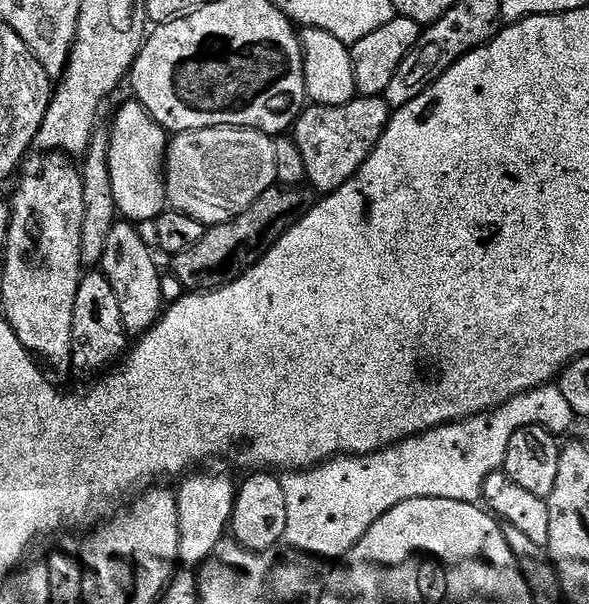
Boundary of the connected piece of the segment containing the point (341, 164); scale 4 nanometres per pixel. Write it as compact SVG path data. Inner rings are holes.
M357 95L346 106L305 107L296 119L294 139L306 162L307 183L320 194L338 191L370 158L389 119L390 109L383 96Z

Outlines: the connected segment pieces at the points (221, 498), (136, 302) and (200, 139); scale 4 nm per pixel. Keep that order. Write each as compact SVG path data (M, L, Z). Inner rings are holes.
M188 474L179 481L176 492L178 506L178 554L180 564L199 566L216 553L221 540L225 539L232 522L237 485L228 476L196 476Z
M117 222L106 241L106 254L102 254L99 262L104 277L110 286L114 286L114 294L118 294L118 306L122 306L122 322L132 338L139 338L149 332L160 319L165 307L160 285L162 269L156 265L152 256L155 256L153 249L142 242L142 234L135 223Z
M203 128L178 132L171 137L166 153L168 204L205 226L224 224L247 210L257 198L277 183L274 166L274 139L251 128Z

